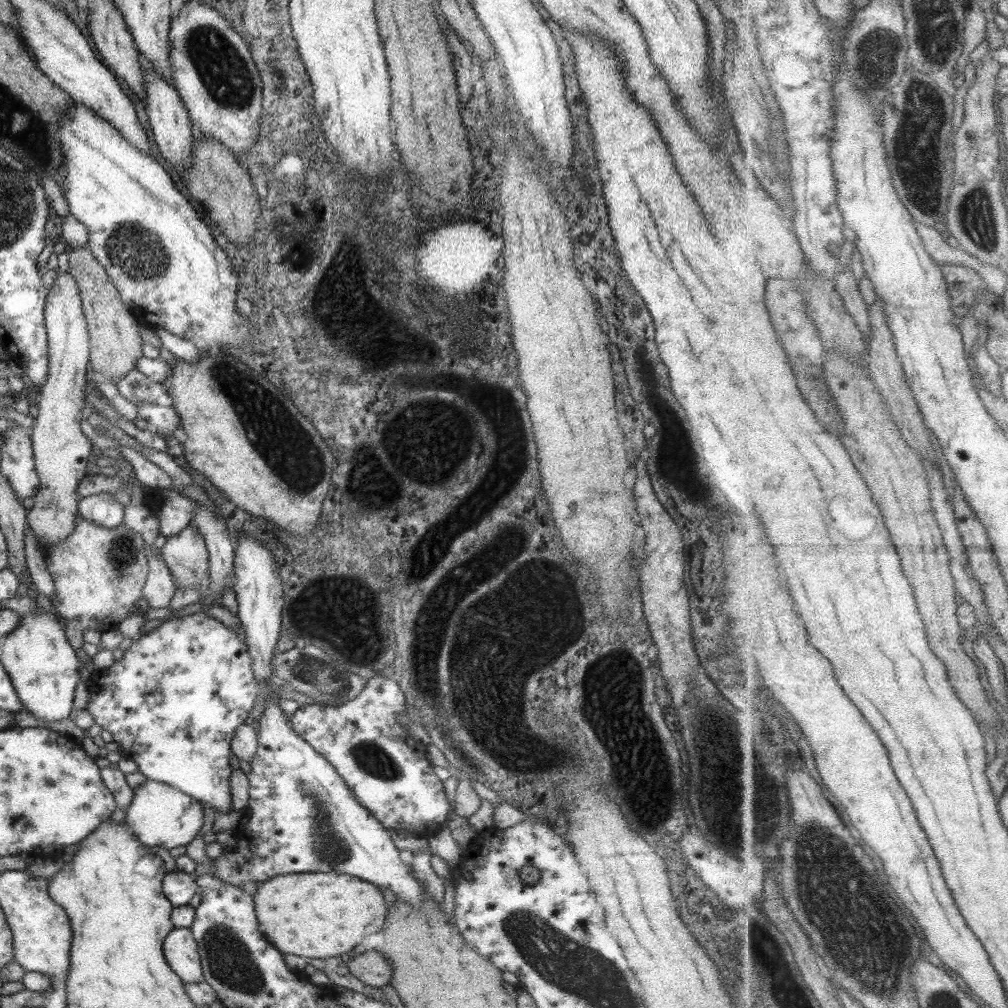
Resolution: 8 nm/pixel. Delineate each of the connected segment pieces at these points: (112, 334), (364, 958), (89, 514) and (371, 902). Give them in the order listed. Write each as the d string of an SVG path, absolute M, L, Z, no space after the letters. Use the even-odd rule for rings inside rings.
M88 245L69 249L69 271L74 275L80 289L82 310L87 320L89 332L90 369L97 382L117 382L134 370L136 361L142 354L142 337L137 318L121 299L119 290L112 284L105 268L93 256Z
M364 952L354 956L347 967L352 976L361 980L366 986L380 988L389 984L393 968L382 954L378 952Z
M112 493L80 497L77 509L82 518L106 528L116 528L125 515L123 504Z
M295 873L258 883L253 894L259 931L282 952L302 958L330 958L350 952L374 932L380 932L388 902L382 892L360 878L337 873Z

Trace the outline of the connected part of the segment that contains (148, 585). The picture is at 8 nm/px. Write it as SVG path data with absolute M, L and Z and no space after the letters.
M147 544L145 551L149 560L149 573L143 587L143 598L148 601L150 608L168 608L179 589L174 585L172 573L160 555L156 557Z

